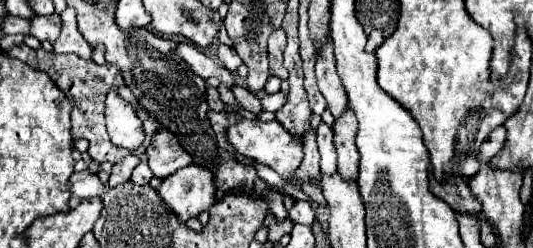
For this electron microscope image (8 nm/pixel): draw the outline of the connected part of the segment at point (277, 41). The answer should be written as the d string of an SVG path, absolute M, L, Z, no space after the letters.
M283 28L275 30L269 36L269 68L271 68L271 74L279 76L281 80L287 78L287 70L283 66L283 50L285 50L285 44L287 44L287 36L285 36L285 30Z

